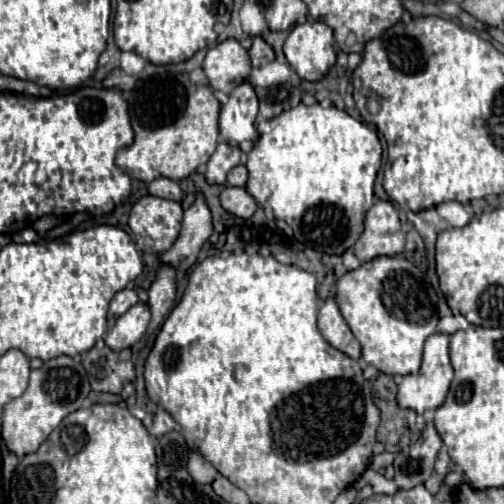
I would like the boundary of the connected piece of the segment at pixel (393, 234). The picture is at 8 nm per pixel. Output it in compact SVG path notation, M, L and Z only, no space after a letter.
M377 201L365 215L365 231L355 243L355 255L361 263L381 255L397 255L405 247L399 213L389 201Z

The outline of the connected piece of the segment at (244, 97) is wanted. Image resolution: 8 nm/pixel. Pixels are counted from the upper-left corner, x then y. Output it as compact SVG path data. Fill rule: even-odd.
M245 81L231 91L229 101L221 107L219 133L229 145L241 145L245 141L255 141L255 115L257 115L257 95L253 87Z

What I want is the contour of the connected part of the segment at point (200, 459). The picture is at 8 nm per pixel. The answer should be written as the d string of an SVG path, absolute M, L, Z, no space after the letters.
M189 451L189 461L187 461L187 471L191 473L191 477L199 483L211 483L217 475L215 467L205 461L205 457L199 451Z

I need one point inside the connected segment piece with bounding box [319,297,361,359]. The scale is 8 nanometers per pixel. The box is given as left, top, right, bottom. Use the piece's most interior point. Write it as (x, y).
(332, 325)

